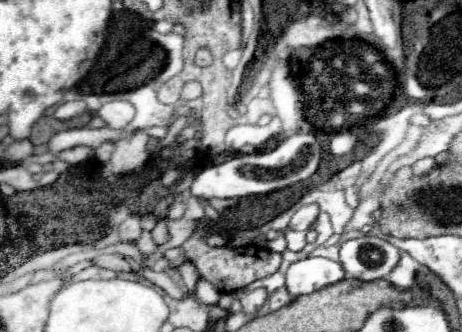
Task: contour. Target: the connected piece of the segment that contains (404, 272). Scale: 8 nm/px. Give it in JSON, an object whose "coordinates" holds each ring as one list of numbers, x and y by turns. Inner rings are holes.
{"coordinates":[[403,254,399,264,395,266,395,270,387,276,387,280,399,290,411,290,411,288,415,288,415,274,419,268,421,266,409,254]]}

